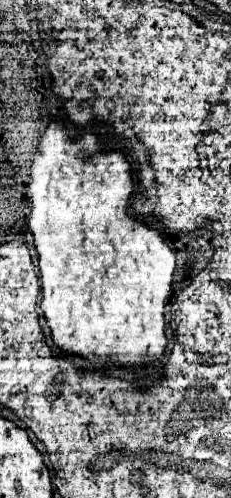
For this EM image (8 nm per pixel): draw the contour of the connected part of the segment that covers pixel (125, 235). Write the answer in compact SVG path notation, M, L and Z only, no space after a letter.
M52 122L38 146L38 154L32 162L30 168L30 196L32 196L32 214L28 220L30 232L34 234L34 246L38 250L38 268L40 268L40 280L42 280L42 312L44 318L50 326L50 334L54 344L58 346L60 352L64 354L74 354L74 356L82 356L88 360L110 360L114 366L118 368L130 368L130 366L148 366L154 360L160 360L164 356L164 350L168 346L168 340L164 336L164 306L168 300L168 294L172 290L172 274L174 274L174 252L166 246L164 238L148 228L146 224L130 218L128 214L128 204L130 204L130 196L134 190L132 184L132 176L130 176L130 166L126 162L126 158L122 156L122 152L102 152L100 150L102 140L94 134L86 134L80 140L70 140L68 138L68 130L64 128L62 122Z

